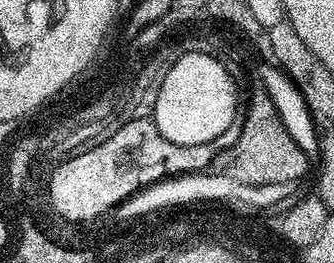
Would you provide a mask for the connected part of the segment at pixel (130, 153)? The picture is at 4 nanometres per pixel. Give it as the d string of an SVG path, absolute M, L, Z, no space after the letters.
M239 101L236 103L236 113L232 117L232 121L228 121L228 129L224 129L224 133L220 133L220 137L216 137L212 141L204 141L204 145L176 145L172 141L168 141L164 137L164 133L160 133L160 129L154 124L153 118L150 117L128 121L103 144L89 149L88 153L83 153L58 165L60 171L53 183L54 203L58 203L58 211L66 211L66 215L74 215L74 219L78 219L78 215L94 215L94 211L109 212L111 208L117 207L123 200L128 199L128 192L131 189L139 187L139 184L147 183L147 181L158 181L168 173L178 176L205 172L215 166L218 155L224 153L224 149L232 149L232 145L236 145L236 140L240 137L240 129L244 129L245 116L246 103Z

